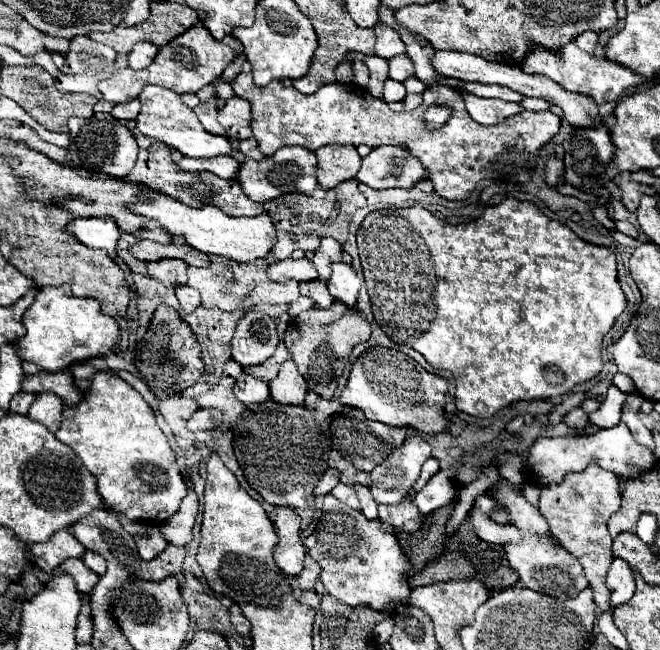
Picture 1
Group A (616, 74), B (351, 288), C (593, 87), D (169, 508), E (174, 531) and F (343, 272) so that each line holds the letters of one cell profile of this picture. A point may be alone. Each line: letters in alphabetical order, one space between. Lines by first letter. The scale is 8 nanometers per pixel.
A C
B F
D
E

